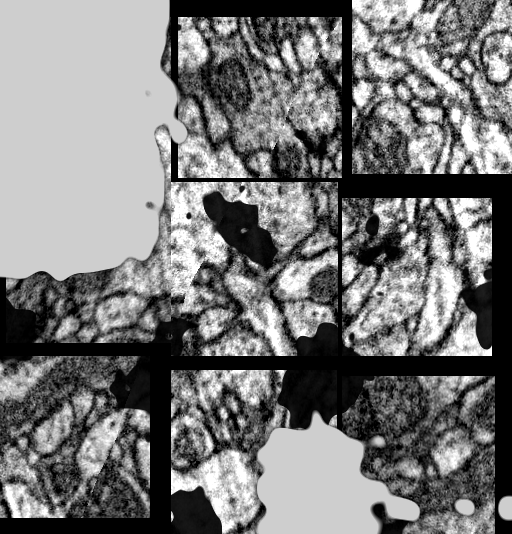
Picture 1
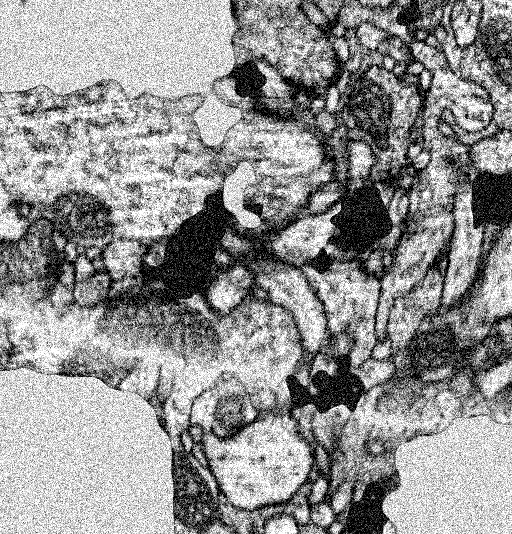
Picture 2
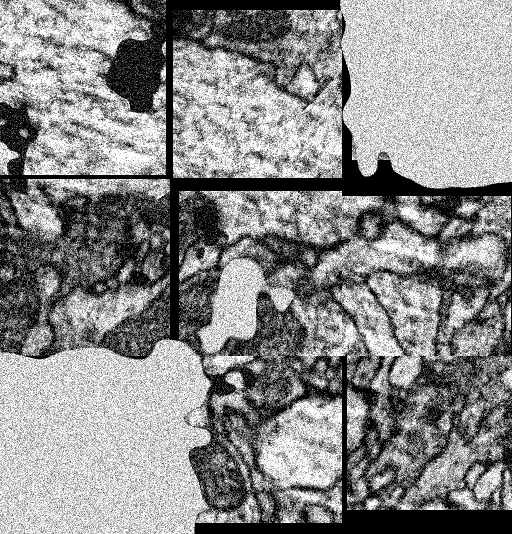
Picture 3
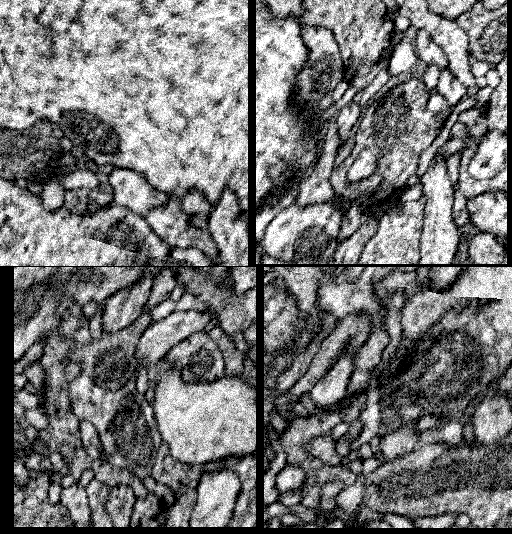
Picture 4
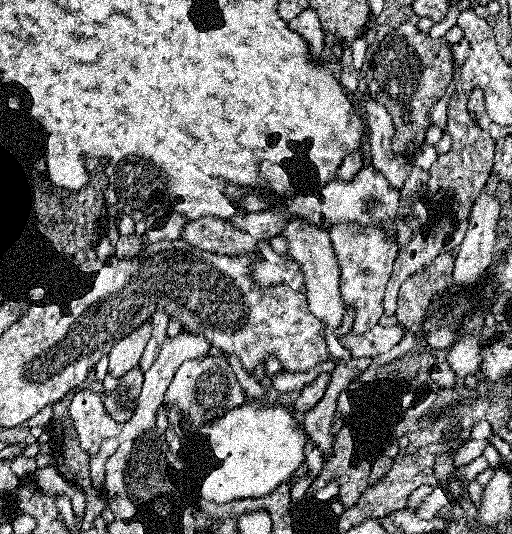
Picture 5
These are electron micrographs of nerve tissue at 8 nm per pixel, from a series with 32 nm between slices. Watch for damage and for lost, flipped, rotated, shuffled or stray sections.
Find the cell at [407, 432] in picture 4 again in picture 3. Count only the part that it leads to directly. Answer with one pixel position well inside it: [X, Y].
[472, 415]

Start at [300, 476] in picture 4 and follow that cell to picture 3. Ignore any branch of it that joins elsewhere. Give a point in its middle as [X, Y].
[383, 480]

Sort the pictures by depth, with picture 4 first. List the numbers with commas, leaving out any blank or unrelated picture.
4, 1, 2, 5, 3

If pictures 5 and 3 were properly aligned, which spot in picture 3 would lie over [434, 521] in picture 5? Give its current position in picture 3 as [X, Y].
[492, 500]

